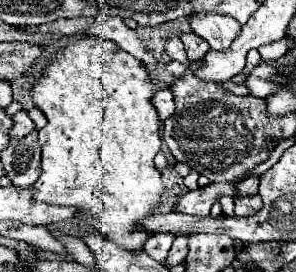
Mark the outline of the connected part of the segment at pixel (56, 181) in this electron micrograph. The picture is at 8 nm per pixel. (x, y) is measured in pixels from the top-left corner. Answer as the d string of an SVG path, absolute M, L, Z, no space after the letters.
M94 35L82 37L58 53L56 61L44 69L42 79L32 89L36 107L48 119L48 125L38 133L38 143L42 147L42 175L34 183L36 201L76 207L80 227L98 229L110 241L134 253L142 251L150 237L140 227L140 221L152 215L164 199L162 173L154 165L154 157L162 147L162 131L156 107L152 105L152 95L154 83L148 69L136 57L114 45L114 41Z

